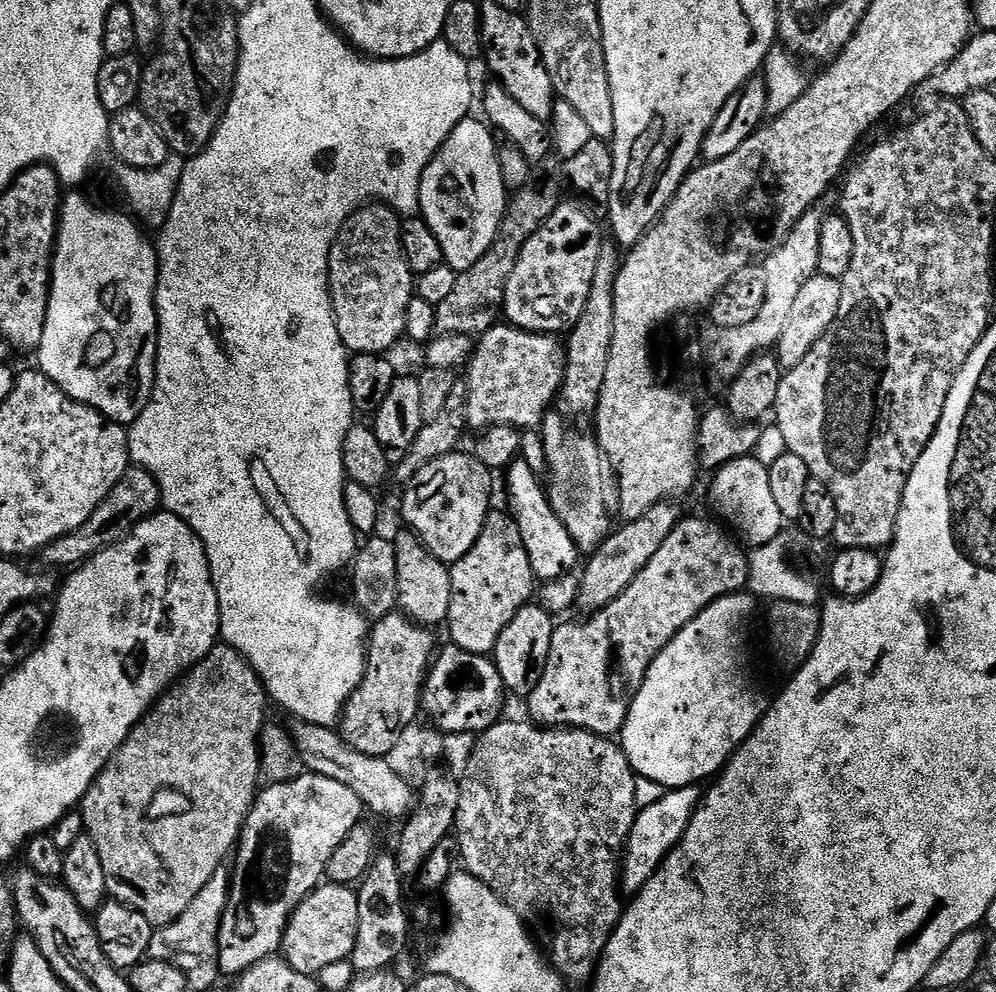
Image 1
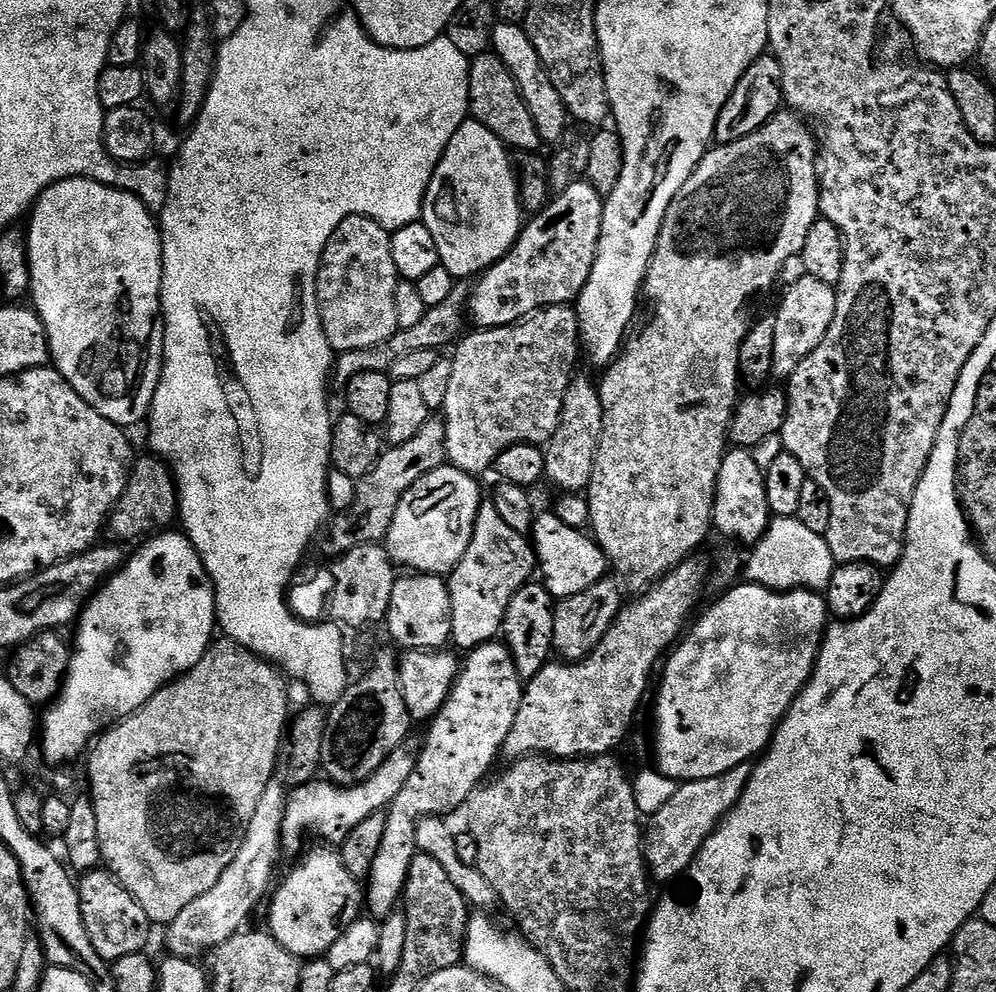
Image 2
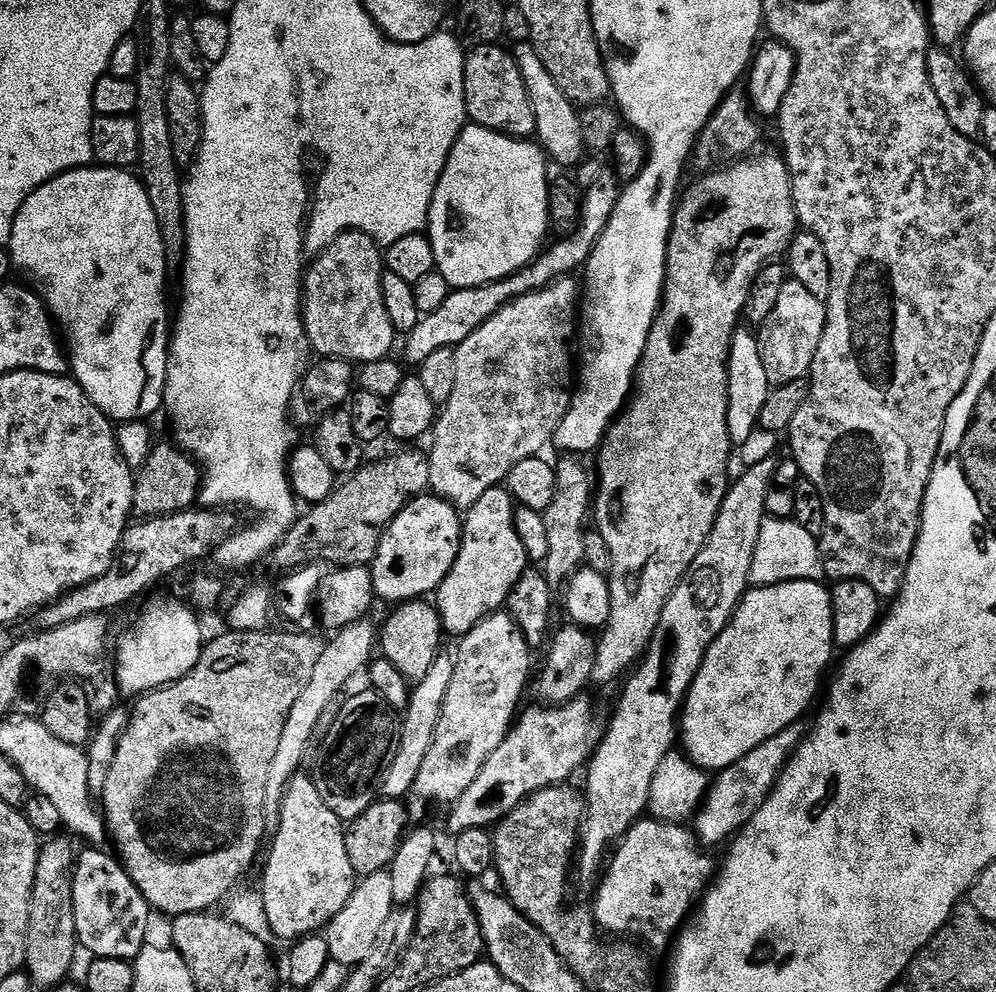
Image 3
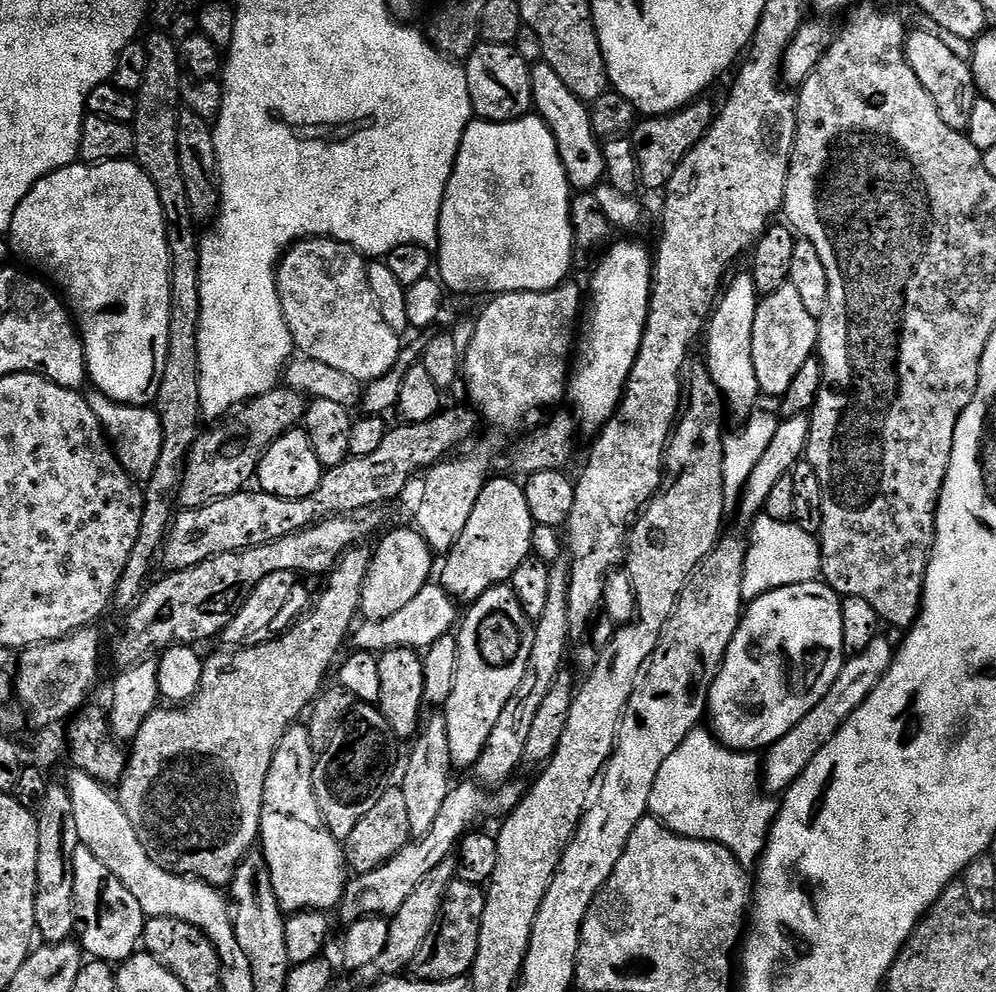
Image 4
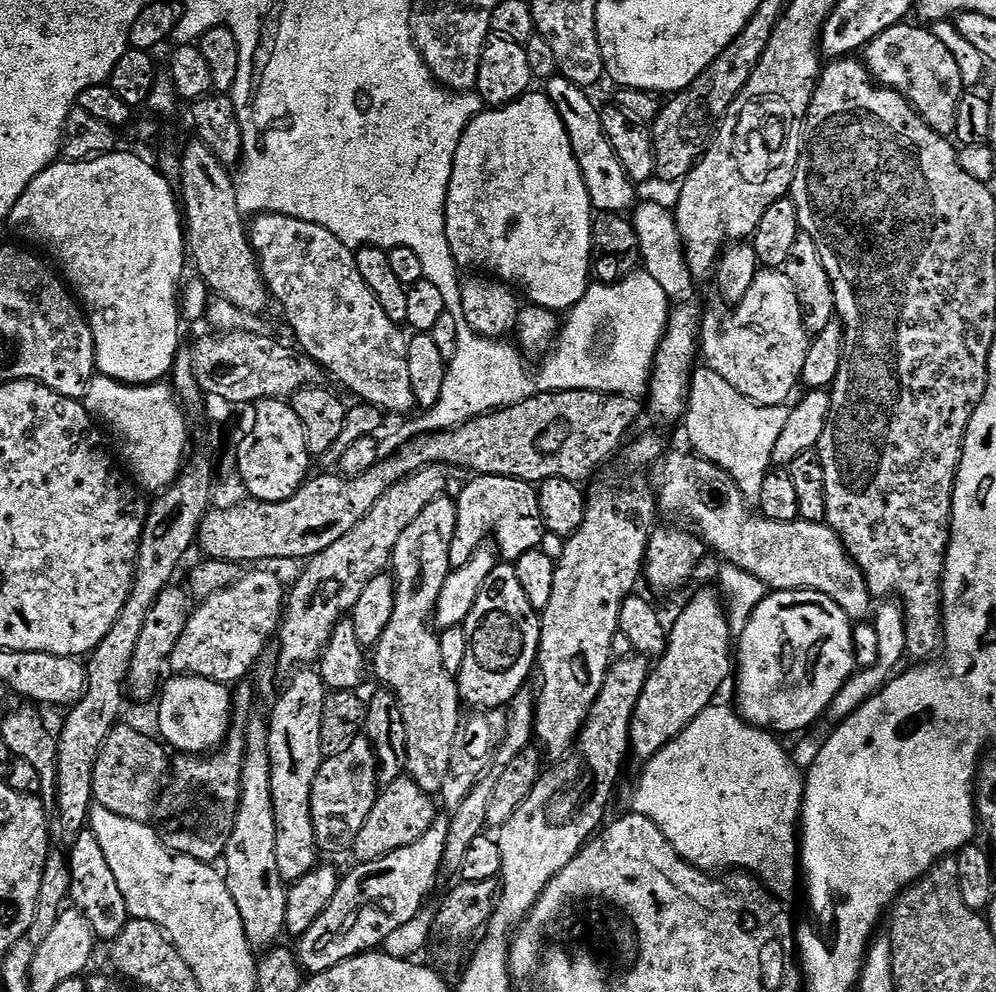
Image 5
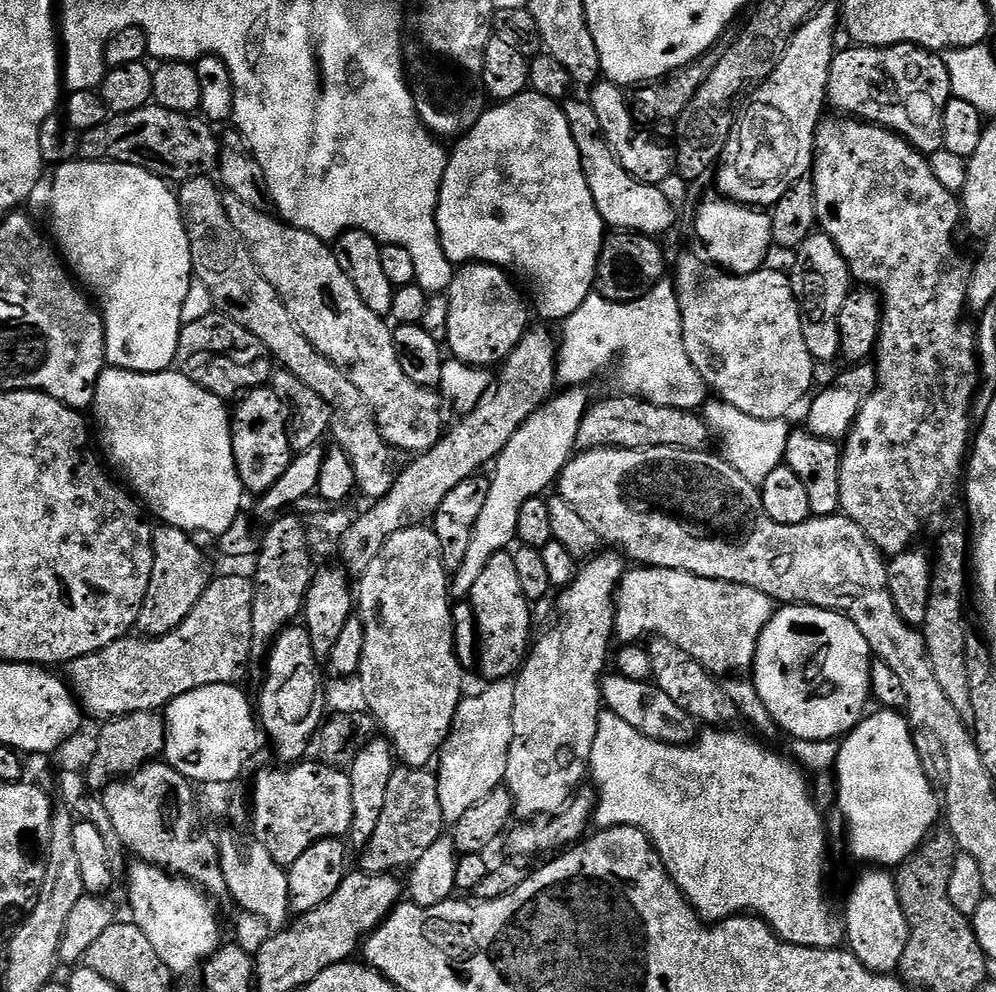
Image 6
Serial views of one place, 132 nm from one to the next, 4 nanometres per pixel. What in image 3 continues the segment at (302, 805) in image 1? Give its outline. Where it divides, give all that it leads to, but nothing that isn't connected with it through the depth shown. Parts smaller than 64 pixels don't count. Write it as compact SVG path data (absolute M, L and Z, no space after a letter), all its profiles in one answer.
M441 654L430 666L426 678L422 678L411 689L408 707L402 716L402 742L398 746L398 754L384 776L383 795L390 800L407 797L418 778L418 770L422 770L422 762L426 762L426 754L430 754L430 746L434 742L434 734L438 730L438 718L442 718L442 706L446 702L446 690L450 690L450 682L454 678L456 661L451 655Z

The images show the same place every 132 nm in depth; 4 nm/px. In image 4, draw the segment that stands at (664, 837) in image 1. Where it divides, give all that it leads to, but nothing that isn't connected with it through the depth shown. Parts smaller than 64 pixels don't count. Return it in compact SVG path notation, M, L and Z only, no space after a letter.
M881 634L874 638L874 642L870 642L870 646L866 646L866 650L862 650L862 654L845 659L834 686L826 690L822 702L818 702L818 706L814 706L814 710L810 710L810 714L806 714L806 718L802 718L802 722L798 722L798 726L790 730L790 734L783 736L778 743L763 753L762 787L765 792L783 794L788 791L790 785L802 774L802 770L806 770L806 766L814 762L818 750L822 750L822 746L826 746L826 742L830 742L830 738L838 734L838 730L848 721L850 714L854 714L854 710L858 710L858 706L866 702L874 686L878 686L878 682L888 672L893 655L894 644L887 640L887 635Z

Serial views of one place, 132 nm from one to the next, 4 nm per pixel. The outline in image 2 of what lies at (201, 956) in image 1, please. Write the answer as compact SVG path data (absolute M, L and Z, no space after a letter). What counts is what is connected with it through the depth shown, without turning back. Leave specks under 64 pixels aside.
M273 782L266 786L262 802L258 802L258 810L254 810L254 818L250 818L242 850L238 850L238 858L230 862L226 874L222 874L222 878L214 882L214 887L202 894L202 898L194 898L194 902L190 902L190 906L186 906L186 910L182 910L182 914L178 914L178 918L167 925L168 948L173 957L195 961L200 958L196 956L203 952L211 953L222 946L222 942L235 936L247 925L244 923L247 922L248 915L259 906L264 895L264 899L269 895L273 887L272 875L276 872L276 863L282 857L280 827L284 817L286 788L281 784Z

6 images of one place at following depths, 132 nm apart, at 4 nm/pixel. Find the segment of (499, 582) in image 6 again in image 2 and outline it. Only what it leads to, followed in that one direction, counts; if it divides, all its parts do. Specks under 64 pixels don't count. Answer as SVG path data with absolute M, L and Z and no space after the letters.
M483 644L471 649L467 656L468 661L463 661L448 701L427 725L428 737L423 737L414 774L406 778L406 786L402 786L387 809L386 835L382 837L382 846L378 846L378 855L366 881L366 908L373 917L385 918L397 911L401 903L410 862L418 855L416 823L425 816L444 818L455 808L463 809L481 781L493 771L492 763L496 755L501 755L514 726L525 685L508 645Z

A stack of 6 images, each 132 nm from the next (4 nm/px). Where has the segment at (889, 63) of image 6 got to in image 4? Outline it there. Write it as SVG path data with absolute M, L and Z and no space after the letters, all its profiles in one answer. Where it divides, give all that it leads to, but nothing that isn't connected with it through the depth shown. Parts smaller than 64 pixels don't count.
M917 30L907 33L904 53L914 74L918 74L918 82L922 82L926 94L934 98L934 106L938 106L938 114L942 114L942 122L946 122L950 130L967 133L970 126L970 113L973 112L974 102L978 99L971 63L958 58L941 38Z

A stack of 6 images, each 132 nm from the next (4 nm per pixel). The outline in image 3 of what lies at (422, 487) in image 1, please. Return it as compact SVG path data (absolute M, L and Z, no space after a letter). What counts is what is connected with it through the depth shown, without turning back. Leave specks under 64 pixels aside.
M425 494L416 497L404 507L394 518L394 522L384 532L380 539L378 554L372 561L370 569L373 576L373 590L382 601L389 600L392 606L399 606L409 600L418 600L435 593L436 589L450 574L454 562L460 553L460 537L462 535L462 516L453 504L441 500L435 494Z

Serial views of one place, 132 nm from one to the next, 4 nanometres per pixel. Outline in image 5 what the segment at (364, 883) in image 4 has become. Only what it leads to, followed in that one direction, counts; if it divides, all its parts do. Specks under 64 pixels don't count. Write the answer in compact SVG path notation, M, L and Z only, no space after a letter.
M438 818L418 842L410 842L410 846L402 846L402 850L394 850L394 854L374 862L357 863L356 868L345 871L334 902L326 906L322 918L306 934L298 937L300 945L295 945L294 951L305 973L325 972L344 960L379 949L394 930L418 916L436 884L436 875L442 872L447 837L448 820Z

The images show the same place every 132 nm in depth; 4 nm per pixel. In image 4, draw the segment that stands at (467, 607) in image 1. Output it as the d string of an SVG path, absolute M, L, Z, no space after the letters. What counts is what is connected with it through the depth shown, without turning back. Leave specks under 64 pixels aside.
M500 476L489 479L484 485L482 494L478 494L478 498L474 502L474 514L470 514L470 518L466 521L466 530L462 530L462 534L458 534L458 542L454 542L454 546L443 557L444 569L439 569L438 583L441 588L448 591L449 596L457 602L471 602L482 598L482 594L486 594L486 590L490 590L499 584L508 584L511 581L514 570L518 570L518 566L522 566L522 562L527 556L533 555L532 551L532 515L530 514L530 506L526 506L526 494L523 487L506 477Z

